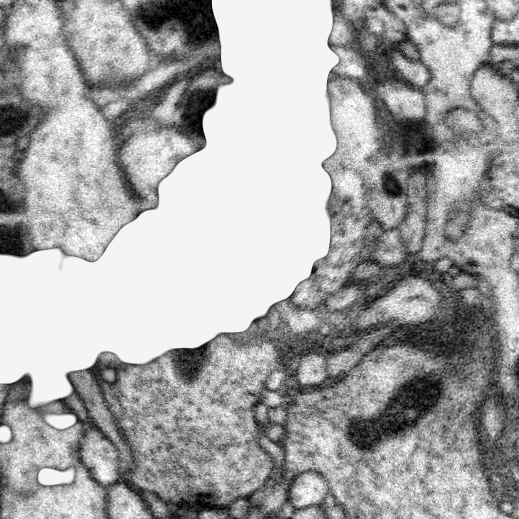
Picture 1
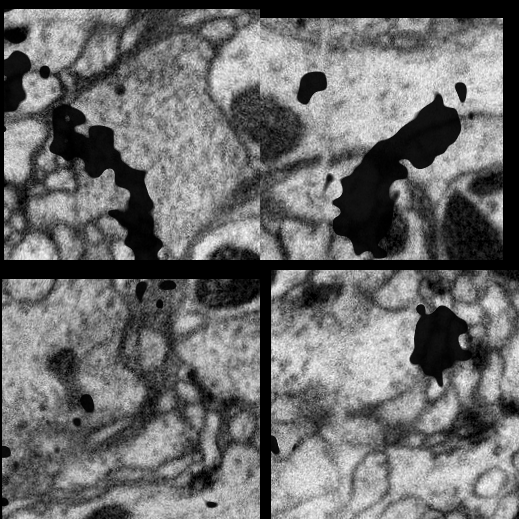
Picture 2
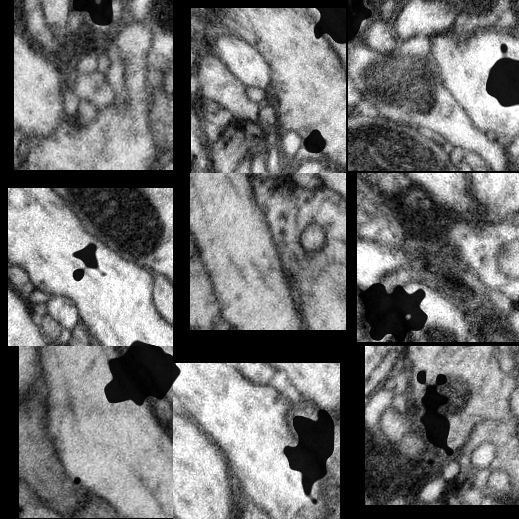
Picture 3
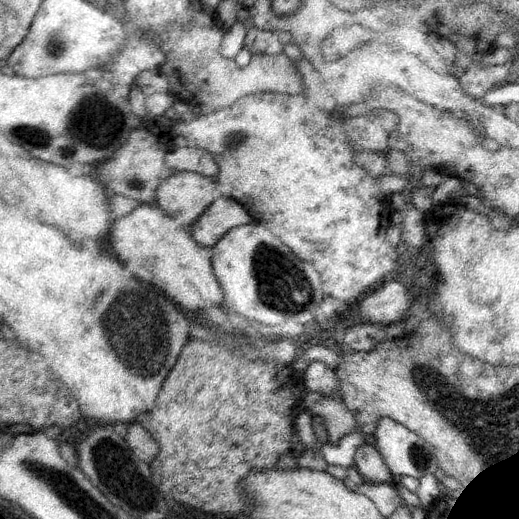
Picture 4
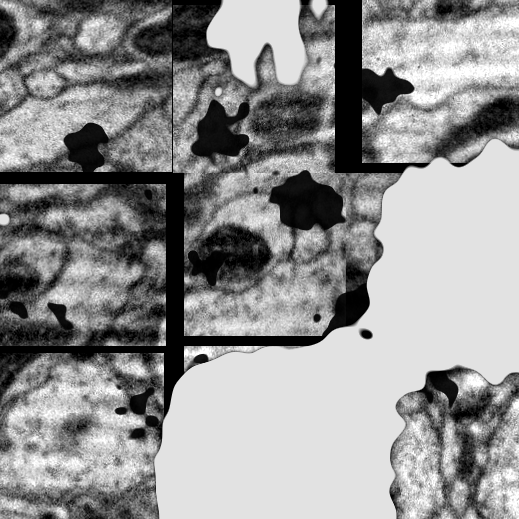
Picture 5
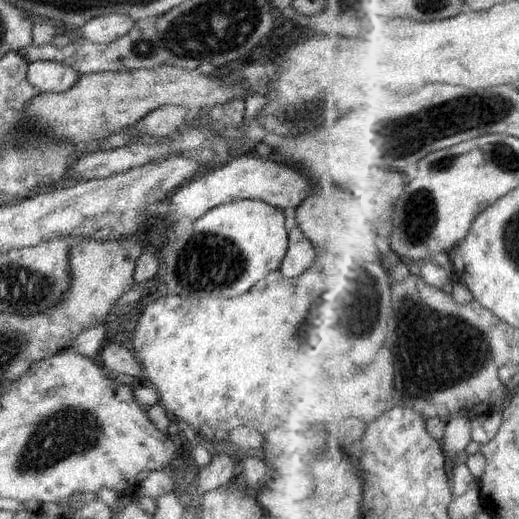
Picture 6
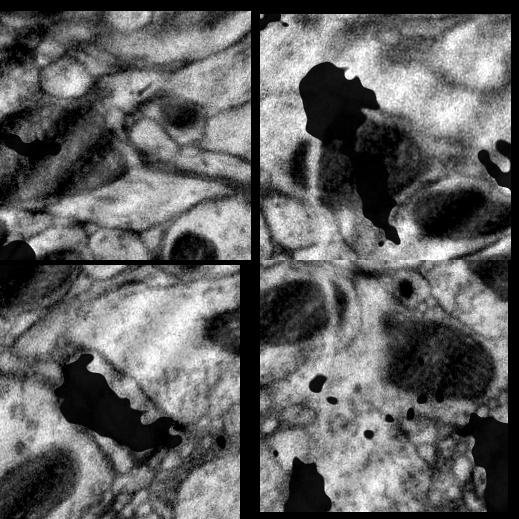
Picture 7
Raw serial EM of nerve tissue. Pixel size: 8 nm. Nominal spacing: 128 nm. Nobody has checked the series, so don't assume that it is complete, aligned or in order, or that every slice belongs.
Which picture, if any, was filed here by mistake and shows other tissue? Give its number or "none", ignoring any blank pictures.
3

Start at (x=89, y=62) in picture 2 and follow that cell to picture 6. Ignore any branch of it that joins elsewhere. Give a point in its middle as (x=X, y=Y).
(x=105, y=29)

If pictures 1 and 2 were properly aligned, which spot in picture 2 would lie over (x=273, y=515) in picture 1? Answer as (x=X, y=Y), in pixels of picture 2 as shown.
(x=26, y=218)

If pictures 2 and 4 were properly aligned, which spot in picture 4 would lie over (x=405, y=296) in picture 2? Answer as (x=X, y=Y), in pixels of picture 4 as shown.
(x=194, y=146)

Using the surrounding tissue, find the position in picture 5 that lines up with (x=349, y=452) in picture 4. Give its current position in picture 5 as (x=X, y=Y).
(x=51, y=203)

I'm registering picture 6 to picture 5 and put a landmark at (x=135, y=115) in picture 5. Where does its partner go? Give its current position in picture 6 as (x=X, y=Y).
(x=128, y=117)

